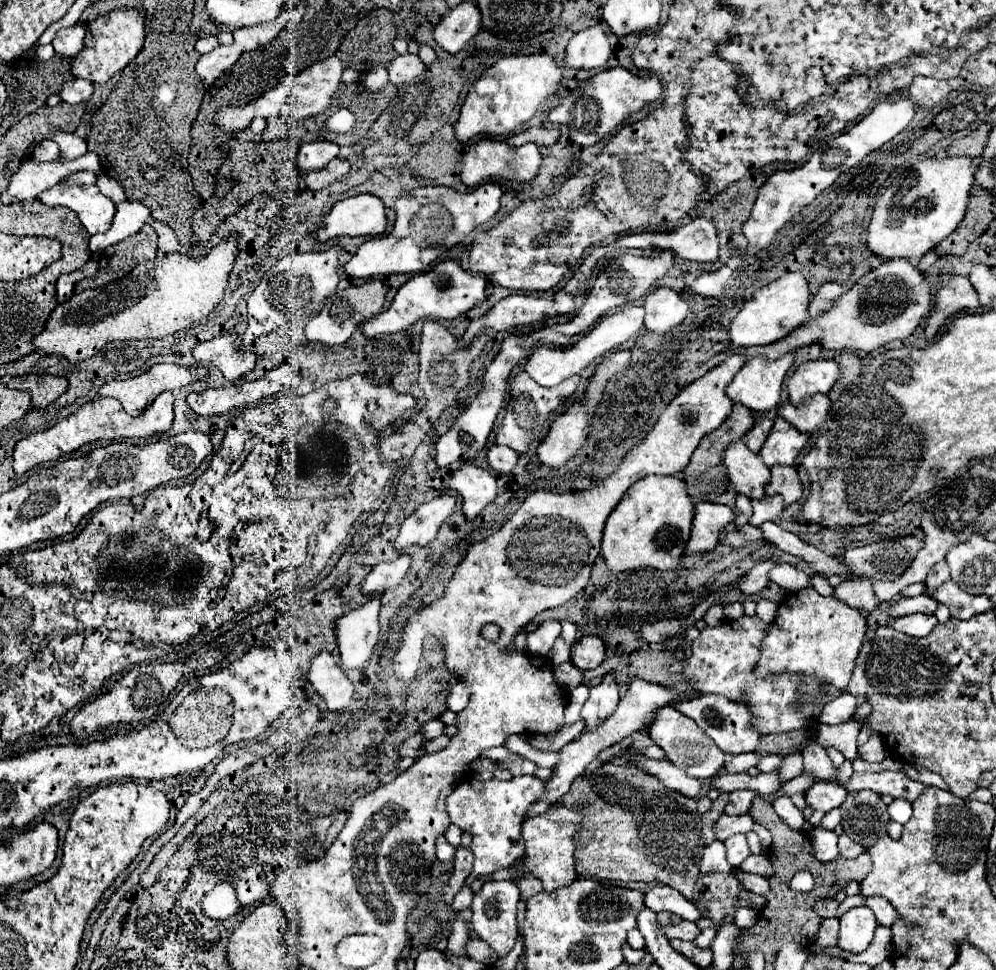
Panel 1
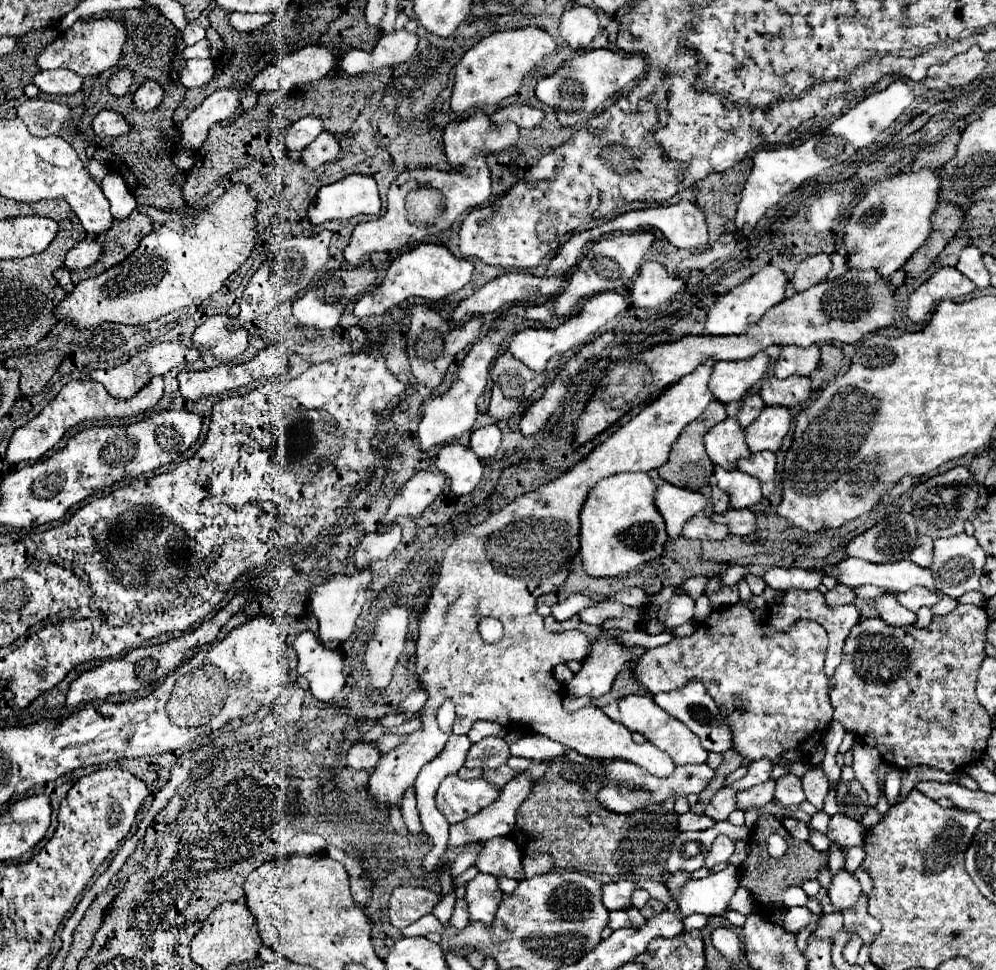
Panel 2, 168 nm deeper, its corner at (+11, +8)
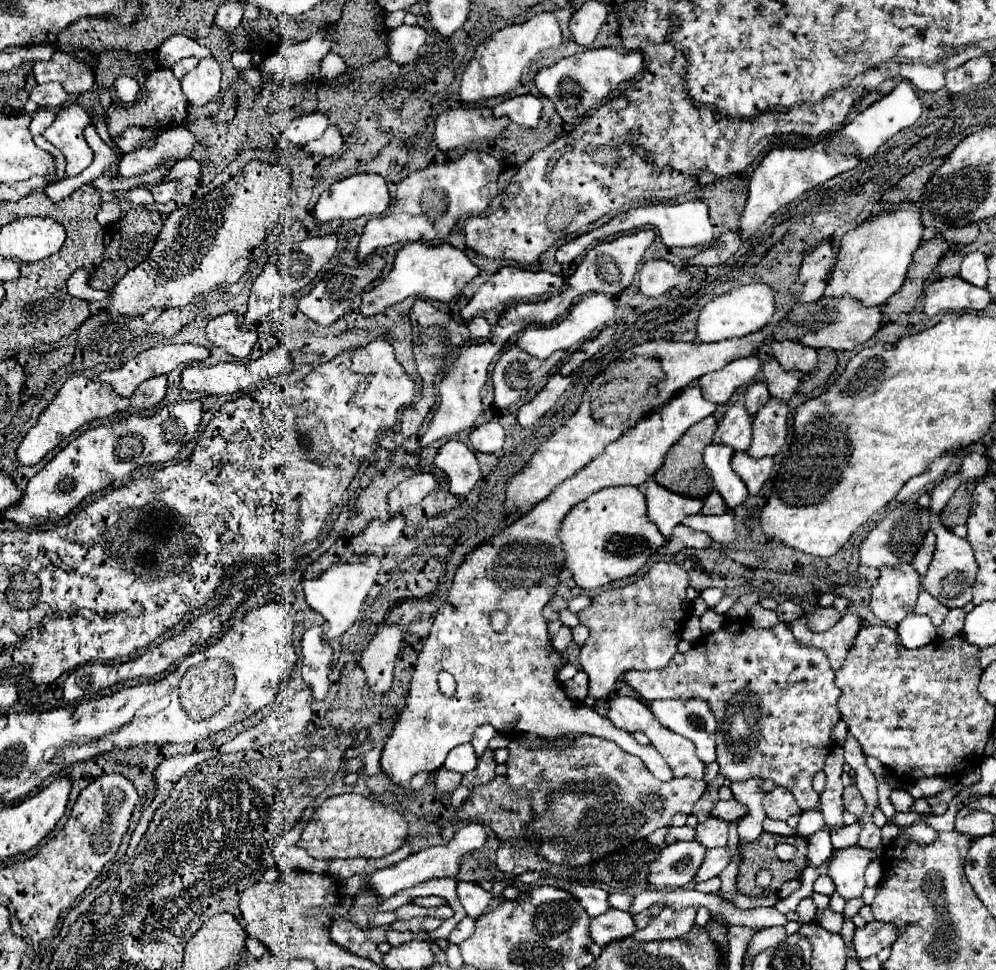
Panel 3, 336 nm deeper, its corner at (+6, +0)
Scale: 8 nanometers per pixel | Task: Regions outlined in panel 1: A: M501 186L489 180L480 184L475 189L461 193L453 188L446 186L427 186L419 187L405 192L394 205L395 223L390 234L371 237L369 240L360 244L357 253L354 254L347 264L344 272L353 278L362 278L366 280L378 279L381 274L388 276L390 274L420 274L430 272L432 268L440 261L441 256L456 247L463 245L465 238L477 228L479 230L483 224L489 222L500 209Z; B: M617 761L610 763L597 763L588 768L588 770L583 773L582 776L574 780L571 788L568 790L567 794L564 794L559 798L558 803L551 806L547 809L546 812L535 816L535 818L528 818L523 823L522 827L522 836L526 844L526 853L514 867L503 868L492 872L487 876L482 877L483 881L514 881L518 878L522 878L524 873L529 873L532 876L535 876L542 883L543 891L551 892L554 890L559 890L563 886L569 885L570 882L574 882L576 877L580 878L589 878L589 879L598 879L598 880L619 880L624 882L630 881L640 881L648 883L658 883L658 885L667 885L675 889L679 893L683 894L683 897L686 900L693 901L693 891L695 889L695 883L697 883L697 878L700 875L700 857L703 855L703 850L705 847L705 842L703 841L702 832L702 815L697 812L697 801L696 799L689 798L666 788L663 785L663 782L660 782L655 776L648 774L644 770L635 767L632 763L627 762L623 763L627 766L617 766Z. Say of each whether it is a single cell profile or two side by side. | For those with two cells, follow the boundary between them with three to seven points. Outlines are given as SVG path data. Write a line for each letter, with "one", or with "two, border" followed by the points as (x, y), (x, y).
A: one
B: two, border (557, 803), (579, 806), (582, 809), (582, 821), (574, 835), (573, 870), (577, 875)

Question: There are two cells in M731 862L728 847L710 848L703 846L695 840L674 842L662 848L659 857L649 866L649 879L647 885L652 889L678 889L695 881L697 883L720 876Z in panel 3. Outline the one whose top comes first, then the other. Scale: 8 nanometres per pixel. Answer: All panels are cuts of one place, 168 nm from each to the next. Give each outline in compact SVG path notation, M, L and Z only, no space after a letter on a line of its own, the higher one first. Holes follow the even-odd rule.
M695 840L665 845L649 866L647 885L660 890L684 888L694 881L706 852L707 847Z
M728 847L710 848L705 853L705 858L700 866L700 870L694 879L695 882L703 882L710 878L720 876L731 862Z

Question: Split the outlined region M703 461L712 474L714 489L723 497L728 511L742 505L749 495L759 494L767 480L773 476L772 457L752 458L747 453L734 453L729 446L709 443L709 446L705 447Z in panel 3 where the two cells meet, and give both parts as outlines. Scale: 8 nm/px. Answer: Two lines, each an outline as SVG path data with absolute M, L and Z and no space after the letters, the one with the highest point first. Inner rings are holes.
M709 443L703 454L704 464L712 474L714 489L723 497L728 511L742 505L749 496L745 482L731 467L733 453L729 446Z
M733 453L731 467L735 474L745 482L749 495L759 494L763 486L773 475L773 458L752 458L747 453Z

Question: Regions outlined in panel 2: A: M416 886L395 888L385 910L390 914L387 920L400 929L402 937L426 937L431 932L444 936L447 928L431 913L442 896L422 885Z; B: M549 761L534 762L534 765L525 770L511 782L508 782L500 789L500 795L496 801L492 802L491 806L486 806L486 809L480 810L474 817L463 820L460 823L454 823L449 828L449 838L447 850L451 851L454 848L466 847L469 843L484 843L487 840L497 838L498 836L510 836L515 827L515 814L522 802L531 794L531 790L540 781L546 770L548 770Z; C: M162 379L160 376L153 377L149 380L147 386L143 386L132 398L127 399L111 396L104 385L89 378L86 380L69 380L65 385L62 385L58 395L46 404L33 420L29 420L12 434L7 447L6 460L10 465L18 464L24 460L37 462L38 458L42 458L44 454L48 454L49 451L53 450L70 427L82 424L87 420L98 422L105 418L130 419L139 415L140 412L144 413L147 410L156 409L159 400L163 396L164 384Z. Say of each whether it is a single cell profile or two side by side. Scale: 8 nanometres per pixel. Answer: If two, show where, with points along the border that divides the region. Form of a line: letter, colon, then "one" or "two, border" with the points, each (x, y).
A: two, border (430, 913), (419, 917), (400, 929)
B: one
C: one

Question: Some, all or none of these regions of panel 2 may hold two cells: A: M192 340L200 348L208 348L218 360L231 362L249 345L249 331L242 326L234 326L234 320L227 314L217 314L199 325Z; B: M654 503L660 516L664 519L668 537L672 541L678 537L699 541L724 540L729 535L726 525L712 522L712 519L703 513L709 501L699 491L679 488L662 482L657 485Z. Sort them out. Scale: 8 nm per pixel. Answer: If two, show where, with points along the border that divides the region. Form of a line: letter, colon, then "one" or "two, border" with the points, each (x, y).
A: one
B: two, border (702, 513), (699, 512), (690, 517), (683, 524), (679, 532), (680, 536)

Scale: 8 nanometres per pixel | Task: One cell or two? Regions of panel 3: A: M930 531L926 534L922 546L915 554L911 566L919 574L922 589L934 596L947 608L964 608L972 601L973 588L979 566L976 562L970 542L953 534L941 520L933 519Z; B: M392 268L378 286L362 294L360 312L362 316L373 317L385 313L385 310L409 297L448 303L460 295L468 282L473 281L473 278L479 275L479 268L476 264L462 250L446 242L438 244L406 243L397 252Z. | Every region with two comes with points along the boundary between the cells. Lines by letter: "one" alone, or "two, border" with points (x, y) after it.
A: two, border (931, 529), (935, 535), (935, 547), (926, 572), (921, 578)
B: one

